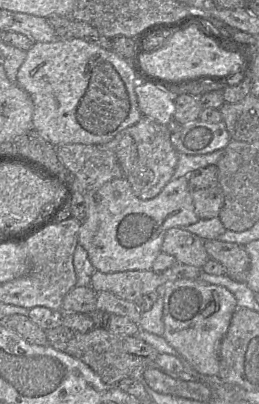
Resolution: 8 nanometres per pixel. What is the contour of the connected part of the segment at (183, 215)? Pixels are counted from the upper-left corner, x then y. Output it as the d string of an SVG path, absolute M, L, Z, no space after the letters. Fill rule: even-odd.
M188 177L171 179L161 192L149 200L139 199L130 183L125 179L114 179L98 189L84 192L86 215L78 232L78 244L87 252L88 258L96 271L117 273L133 270L152 270L166 231L174 227L186 227L200 218L194 210L193 199L188 185Z

